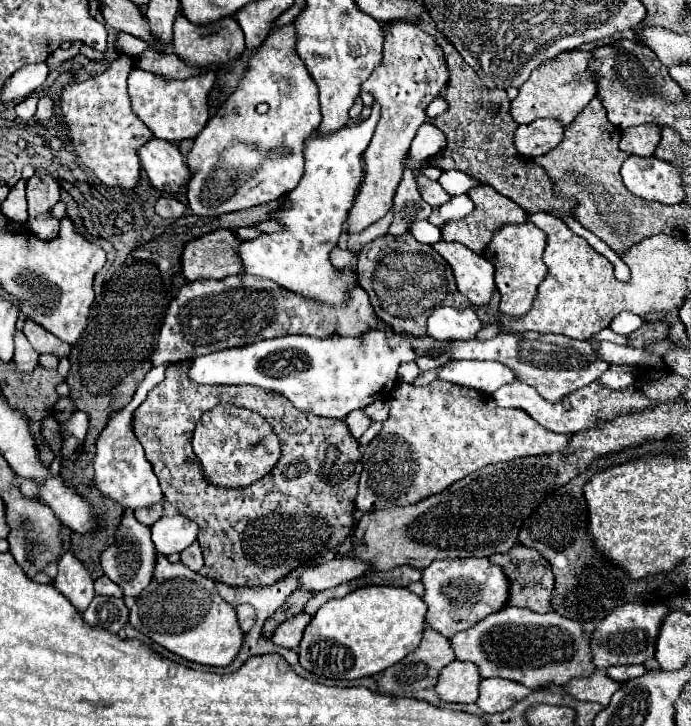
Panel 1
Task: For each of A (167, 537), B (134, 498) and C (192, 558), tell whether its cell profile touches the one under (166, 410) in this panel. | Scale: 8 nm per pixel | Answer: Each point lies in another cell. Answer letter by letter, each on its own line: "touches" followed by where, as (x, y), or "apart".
A: touches (192, 520)
B: touches (138, 439)
C: touches (202, 552)

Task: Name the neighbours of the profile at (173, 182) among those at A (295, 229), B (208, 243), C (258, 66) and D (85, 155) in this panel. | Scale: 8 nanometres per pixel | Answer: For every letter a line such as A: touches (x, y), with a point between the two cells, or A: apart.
A: apart
B: apart
C: touches (190, 172)
D: touches (138, 149)

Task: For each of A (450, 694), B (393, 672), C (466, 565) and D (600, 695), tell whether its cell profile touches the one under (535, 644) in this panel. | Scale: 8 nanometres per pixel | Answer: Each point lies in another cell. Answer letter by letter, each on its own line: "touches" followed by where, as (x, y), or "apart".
A: touches (473, 663)
B: touches (452, 649)
C: touches (478, 621)
D: touches (579, 677)

